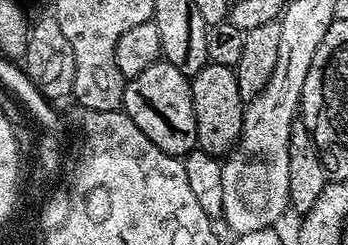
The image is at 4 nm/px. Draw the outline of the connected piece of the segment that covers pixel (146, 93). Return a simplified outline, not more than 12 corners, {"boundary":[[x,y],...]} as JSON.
{"boundary":[[159,59],[129,78],[122,109],[183,158],[198,144],[189,80]]}

